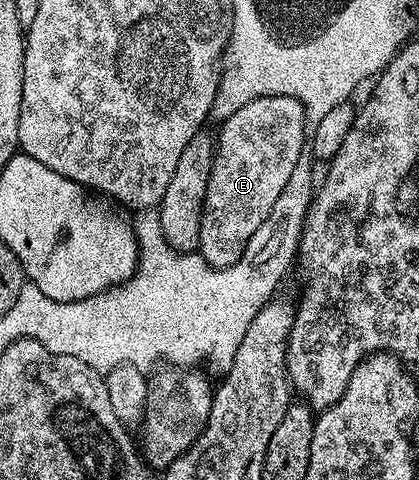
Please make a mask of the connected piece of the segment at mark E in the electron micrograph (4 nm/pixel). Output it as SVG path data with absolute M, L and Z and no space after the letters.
M265 96L242 104L240 110L221 121L220 128L198 243L198 252L213 268L232 266L244 254L252 234L272 214L280 190L288 186L288 177L303 159L302 147L308 144L306 108L287 96Z

